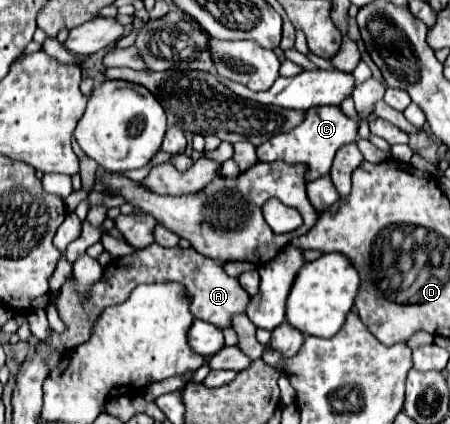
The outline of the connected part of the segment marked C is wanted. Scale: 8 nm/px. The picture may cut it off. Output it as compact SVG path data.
M316 106L316 108L306 110L302 124L292 128L288 134L280 134L264 142L262 146L256 148L256 154L260 162L284 160L288 164L306 164L308 166L306 180L316 180L330 172L336 150L344 144L356 142L356 134L358 134L358 122L348 118L340 110L340 106Z

